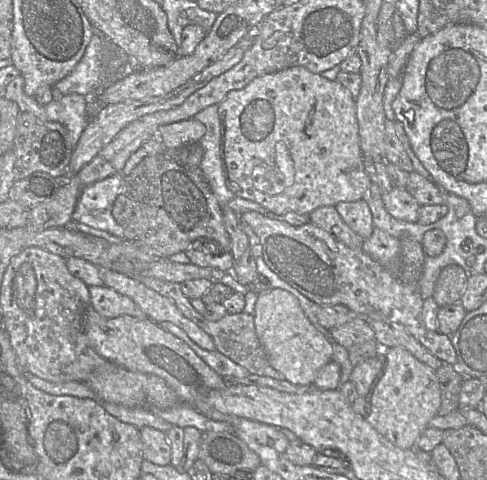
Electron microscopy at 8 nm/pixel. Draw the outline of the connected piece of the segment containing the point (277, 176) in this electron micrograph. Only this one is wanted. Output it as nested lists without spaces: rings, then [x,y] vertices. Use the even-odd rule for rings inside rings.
[[[303,66],[288,68],[266,74],[252,80],[246,87],[229,92],[219,104],[221,155],[227,187],[236,197],[256,202],[278,215],[289,212],[308,214],[323,206],[336,206],[340,202],[354,202],[364,198],[372,181],[365,171],[364,158],[360,148],[355,99],[350,91],[336,80],[329,80],[320,74],[312,73]]]

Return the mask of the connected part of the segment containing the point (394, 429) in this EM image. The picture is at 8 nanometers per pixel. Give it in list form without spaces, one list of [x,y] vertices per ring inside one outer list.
[[[397,346],[382,349],[382,369],[366,395],[367,422],[382,436],[401,449],[413,449],[429,421],[441,406],[436,371]]]

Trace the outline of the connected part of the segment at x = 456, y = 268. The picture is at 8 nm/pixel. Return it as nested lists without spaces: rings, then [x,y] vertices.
[[[450,264],[442,269],[432,296],[440,308],[460,302],[468,277],[467,272],[457,264]]]

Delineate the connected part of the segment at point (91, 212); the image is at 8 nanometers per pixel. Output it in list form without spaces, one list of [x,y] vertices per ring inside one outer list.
[[[117,173],[86,186],[77,201],[72,221],[124,239],[124,231],[112,215],[112,207],[122,192],[124,176]]]

